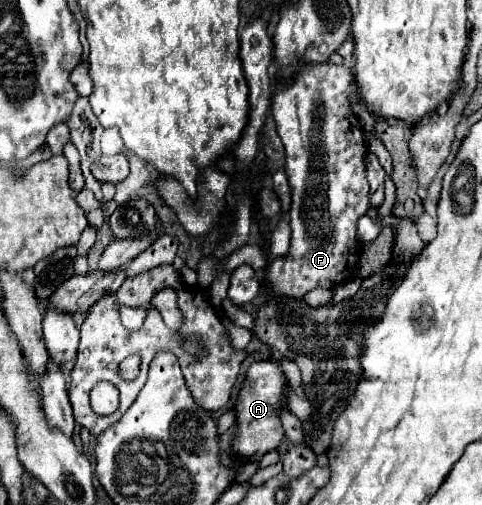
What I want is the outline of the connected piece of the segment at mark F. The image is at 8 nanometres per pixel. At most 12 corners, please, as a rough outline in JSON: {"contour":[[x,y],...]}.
{"contour":[[347,65],[275,81],[293,191],[273,291],[355,275],[367,139]]}

